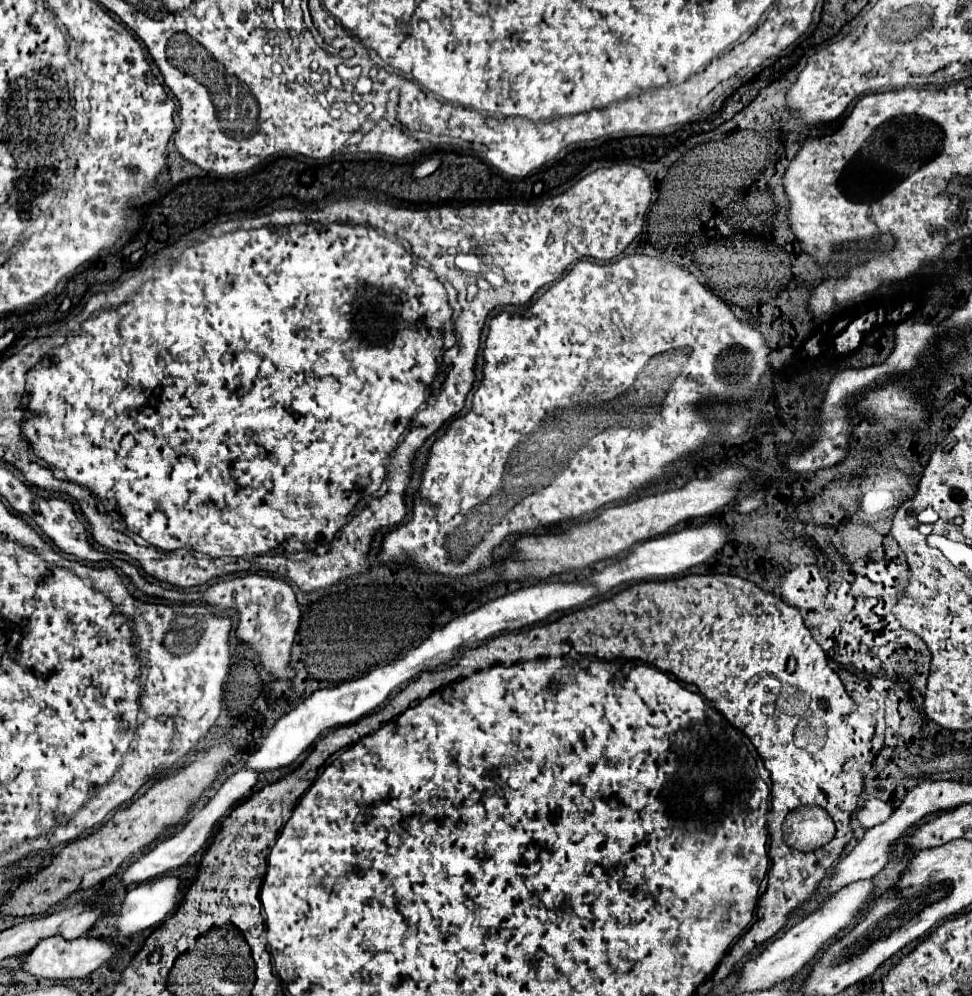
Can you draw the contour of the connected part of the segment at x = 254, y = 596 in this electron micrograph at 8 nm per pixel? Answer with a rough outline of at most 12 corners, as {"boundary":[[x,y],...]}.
{"boundary":[[243,574],[199,590],[237,610],[237,638],[273,678],[291,678],[299,628],[291,586]]}

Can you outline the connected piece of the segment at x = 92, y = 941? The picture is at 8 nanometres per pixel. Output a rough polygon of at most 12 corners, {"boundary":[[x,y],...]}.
{"boundary":[[45,938],[23,958],[43,978],[85,978],[117,956],[103,938]]}

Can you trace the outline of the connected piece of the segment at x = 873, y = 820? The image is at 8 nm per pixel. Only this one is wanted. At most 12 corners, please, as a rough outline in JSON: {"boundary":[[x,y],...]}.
{"boundary":[[867,800],[857,814],[861,826],[873,828],[893,814],[883,800]]}

